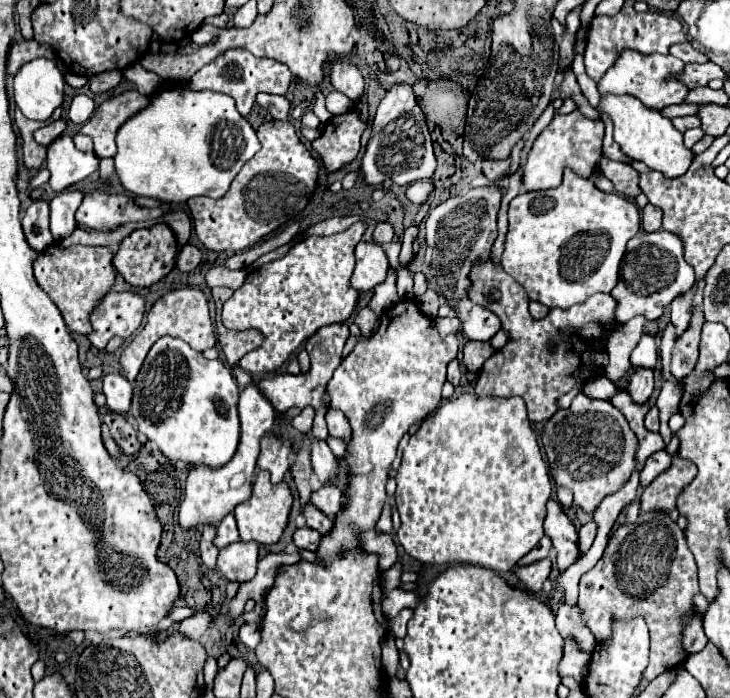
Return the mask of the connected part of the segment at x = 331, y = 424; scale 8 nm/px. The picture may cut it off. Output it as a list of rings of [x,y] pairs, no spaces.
[[[327,411],[327,427],[329,427],[329,435],[339,437],[339,439],[349,439],[349,423],[345,423],[345,415],[341,415],[341,411]]]

